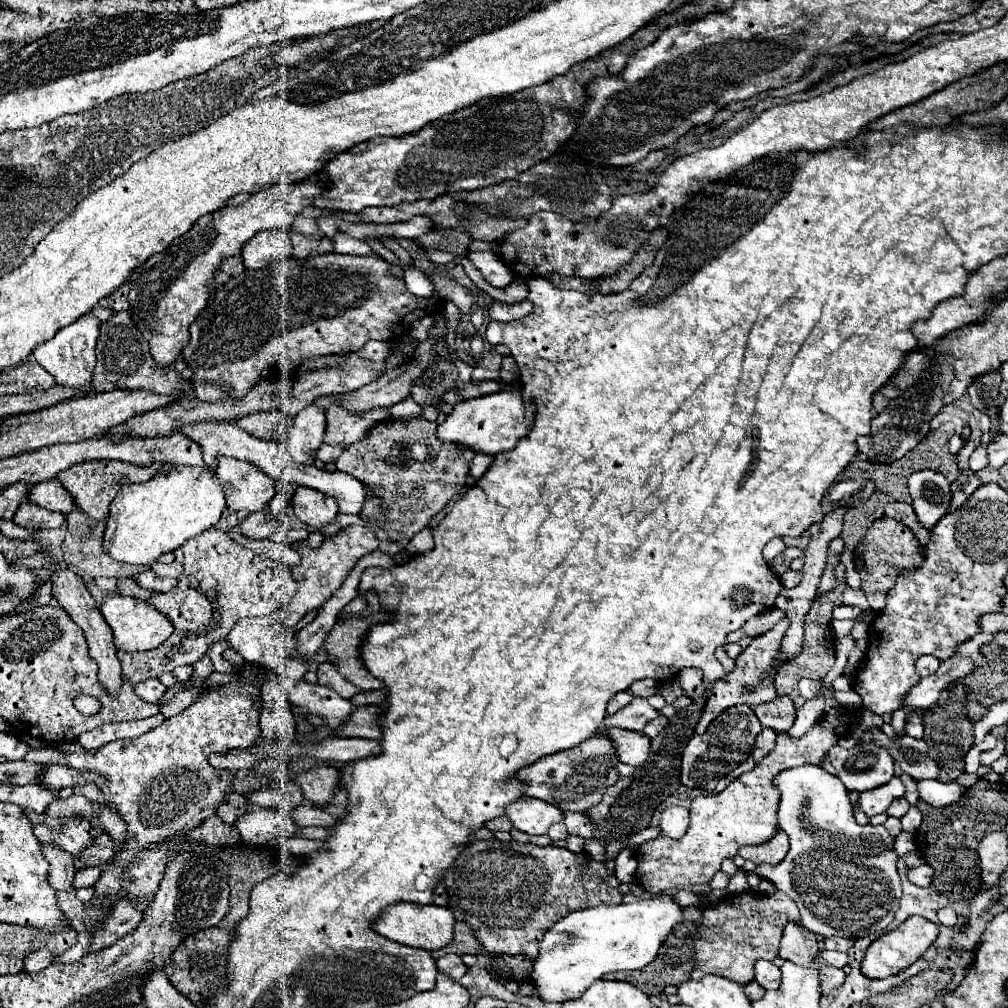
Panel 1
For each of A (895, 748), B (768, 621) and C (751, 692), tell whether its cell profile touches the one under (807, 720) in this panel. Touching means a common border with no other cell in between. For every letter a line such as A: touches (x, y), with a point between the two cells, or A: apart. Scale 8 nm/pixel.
A: apart
B: apart
C: apart

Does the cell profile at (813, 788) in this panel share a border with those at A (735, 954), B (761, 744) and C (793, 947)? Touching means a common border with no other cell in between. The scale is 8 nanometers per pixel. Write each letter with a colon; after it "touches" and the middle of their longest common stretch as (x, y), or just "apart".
A: touches (794, 903)
B: apart
C: touches (809, 930)

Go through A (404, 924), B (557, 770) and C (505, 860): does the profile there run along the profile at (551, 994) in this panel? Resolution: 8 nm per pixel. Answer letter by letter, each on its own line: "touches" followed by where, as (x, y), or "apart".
A: apart
B: apart
C: touches (566, 915)

